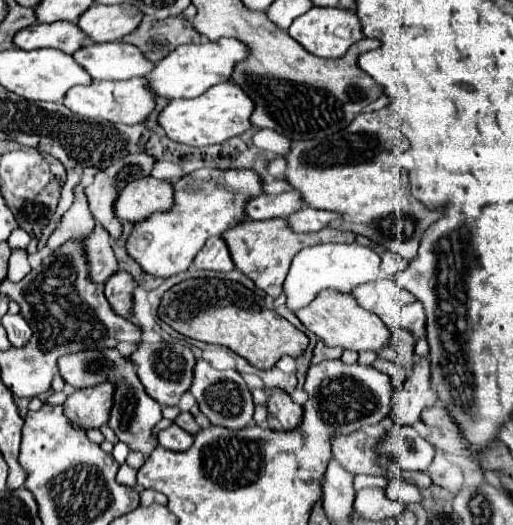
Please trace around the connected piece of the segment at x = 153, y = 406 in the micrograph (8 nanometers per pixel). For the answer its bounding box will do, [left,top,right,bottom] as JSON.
[58,348,162,456]

